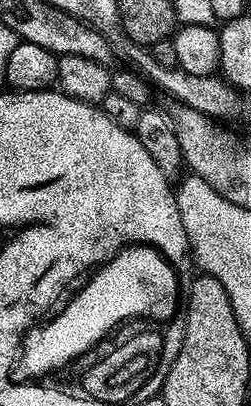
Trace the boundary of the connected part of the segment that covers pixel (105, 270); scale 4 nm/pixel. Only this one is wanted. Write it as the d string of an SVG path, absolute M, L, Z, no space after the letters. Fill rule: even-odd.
M122 247L108 263L96 268L89 278L84 280L85 288L65 308L62 306L52 318L45 321L50 323L42 322L32 328L33 355L27 356L25 363L35 374L49 375L67 366L72 359L87 354L101 338L104 340L112 336L120 328L117 327L120 323L151 319L169 321L179 311L177 272L153 247Z

